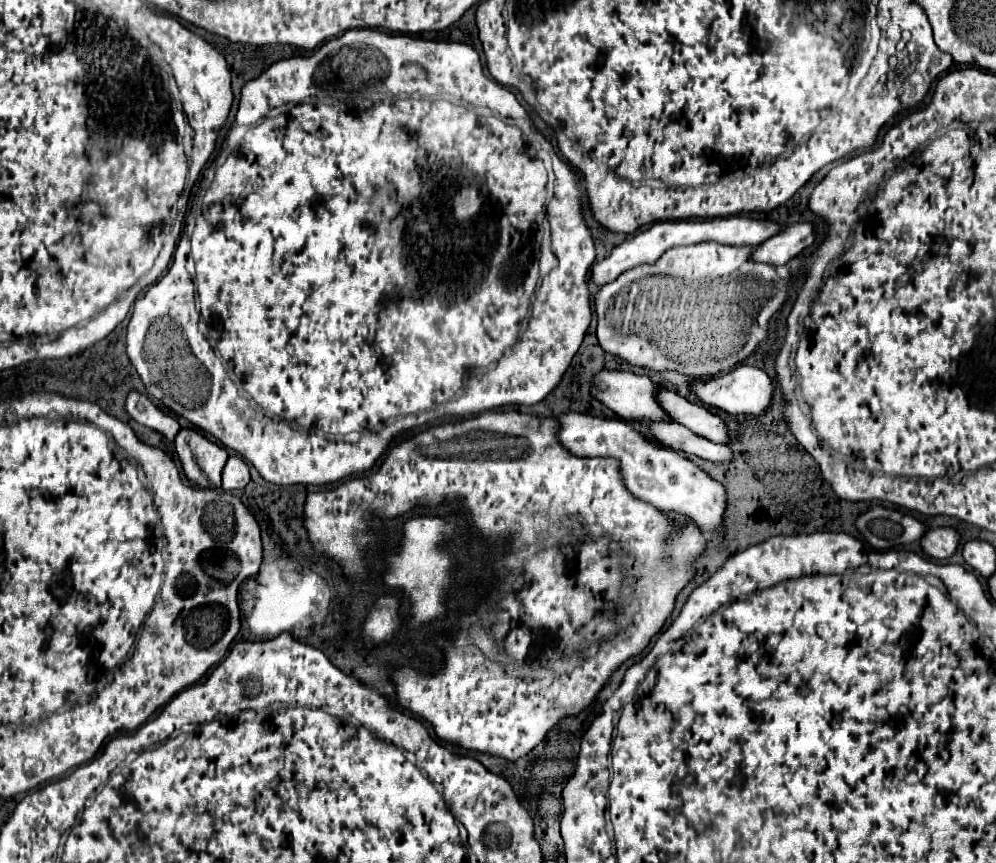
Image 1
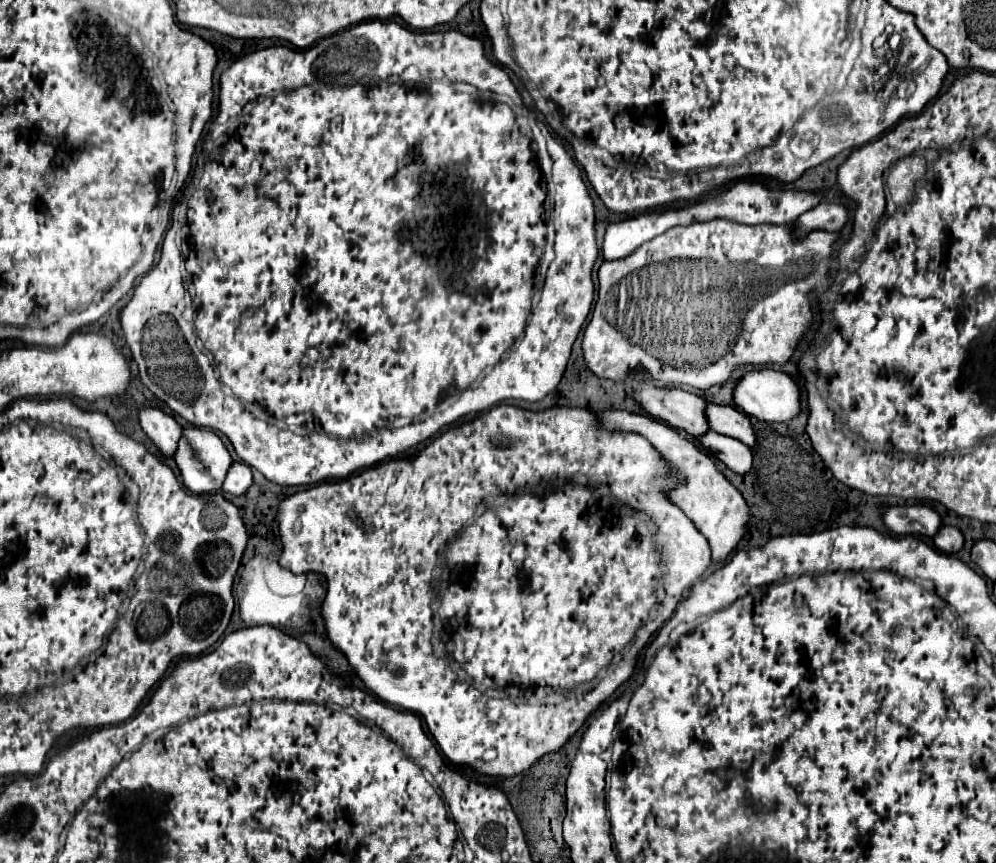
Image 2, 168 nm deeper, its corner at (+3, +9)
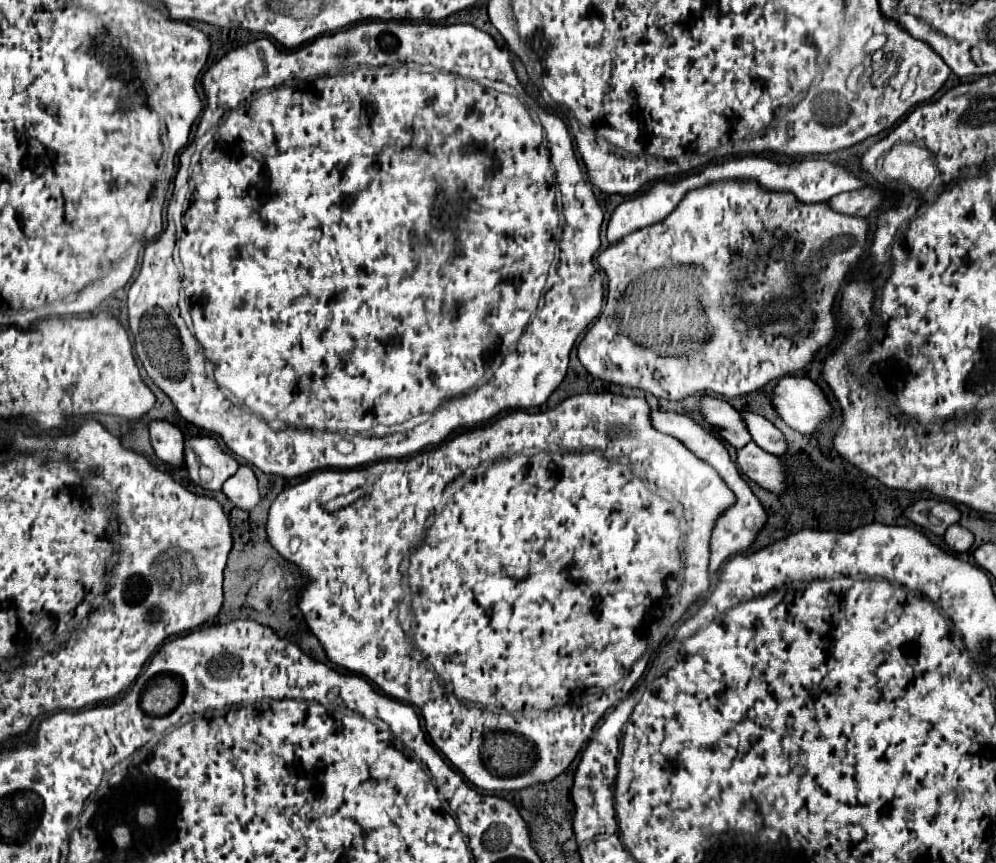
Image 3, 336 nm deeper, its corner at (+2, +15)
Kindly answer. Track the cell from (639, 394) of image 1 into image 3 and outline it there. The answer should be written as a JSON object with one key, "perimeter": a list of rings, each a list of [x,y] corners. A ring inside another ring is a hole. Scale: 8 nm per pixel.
{"perimeter":[[[702,397],[700,411],[706,423],[716,429],[716,435],[728,441],[732,447],[742,449],[752,441],[746,423],[742,421],[742,413],[736,411],[728,401],[716,397]]]}

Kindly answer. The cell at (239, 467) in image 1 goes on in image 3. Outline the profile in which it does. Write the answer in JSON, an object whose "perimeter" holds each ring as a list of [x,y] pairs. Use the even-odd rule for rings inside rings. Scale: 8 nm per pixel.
{"perimeter":[[[242,465],[236,475],[232,475],[224,487],[224,495],[242,511],[250,511],[260,503],[260,491],[258,491],[258,481],[256,475],[250,467]]]}

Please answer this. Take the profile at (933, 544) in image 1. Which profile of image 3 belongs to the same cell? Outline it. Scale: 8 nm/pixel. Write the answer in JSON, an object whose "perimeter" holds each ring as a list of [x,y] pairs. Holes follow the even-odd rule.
{"perimeter":[[[952,525],[952,527],[944,533],[944,541],[946,541],[946,545],[948,545],[952,551],[956,551],[956,553],[966,553],[966,551],[972,547],[972,543],[974,543],[974,535],[972,535],[968,529],[960,527],[960,525]]]}

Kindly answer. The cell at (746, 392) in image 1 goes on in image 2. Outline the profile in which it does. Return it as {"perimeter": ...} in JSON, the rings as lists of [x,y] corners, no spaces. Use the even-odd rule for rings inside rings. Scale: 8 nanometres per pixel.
{"perimeter":[[[753,369],[747,371],[733,389],[733,403],[747,415],[753,415],[761,421],[789,421],[799,413],[799,387],[793,377],[775,369]]]}

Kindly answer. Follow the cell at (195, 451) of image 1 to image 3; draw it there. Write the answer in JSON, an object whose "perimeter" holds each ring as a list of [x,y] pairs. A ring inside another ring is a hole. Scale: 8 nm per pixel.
{"perimeter":[[[210,437],[188,439],[184,457],[190,479],[210,491],[220,491],[224,481],[238,471],[238,463]]]}

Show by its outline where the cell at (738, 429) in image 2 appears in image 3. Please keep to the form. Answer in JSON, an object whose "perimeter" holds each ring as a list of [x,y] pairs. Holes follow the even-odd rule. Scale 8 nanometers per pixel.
{"perimeter":[[[742,413],[746,425],[748,425],[748,431],[752,435],[752,441],[758,443],[764,451],[776,455],[776,457],[784,457],[788,453],[788,441],[784,437],[784,433],[774,427],[768,419],[756,415],[756,413]]]}

